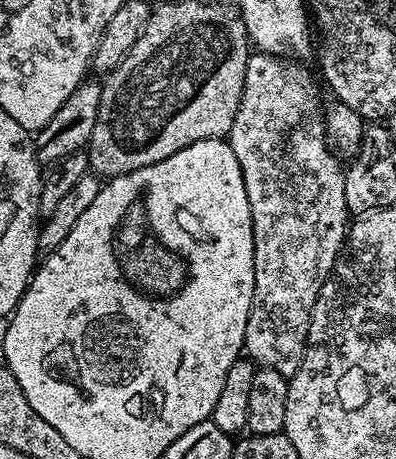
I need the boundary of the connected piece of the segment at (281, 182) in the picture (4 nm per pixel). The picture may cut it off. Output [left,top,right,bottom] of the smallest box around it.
[227,50,351,378]

